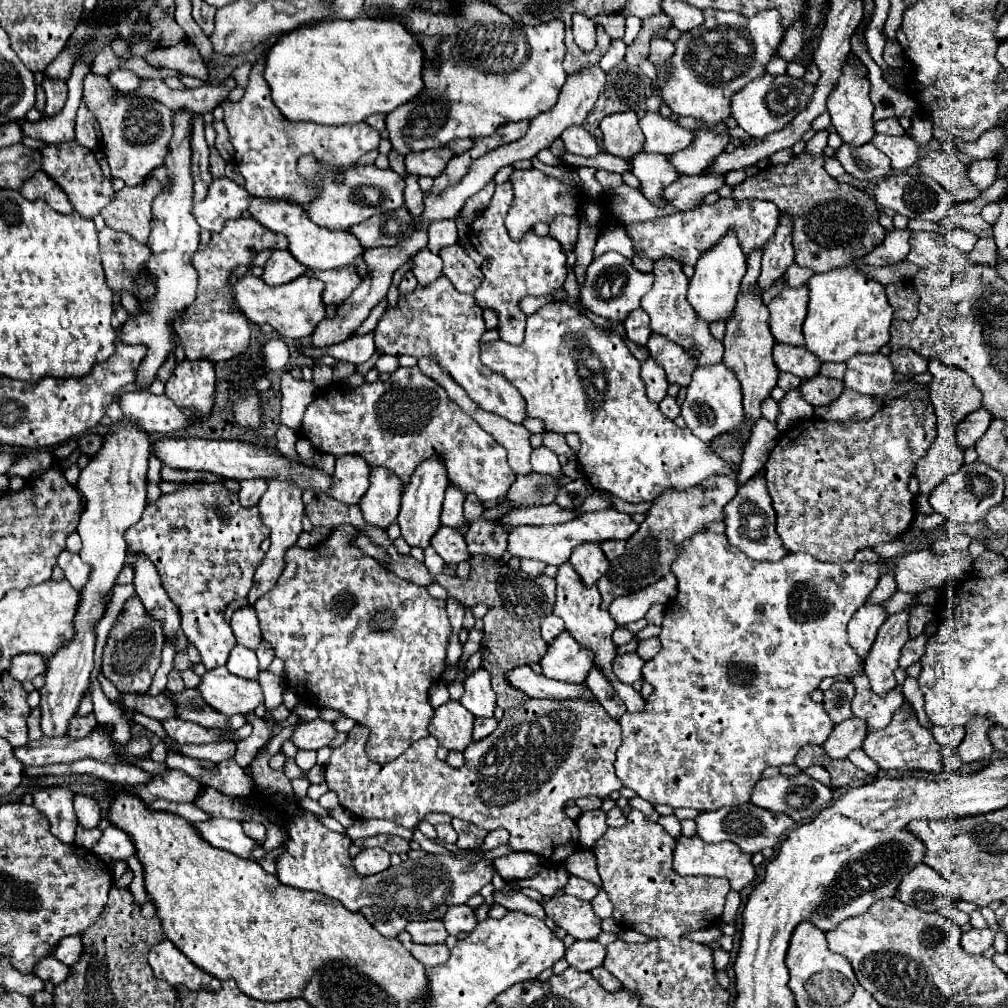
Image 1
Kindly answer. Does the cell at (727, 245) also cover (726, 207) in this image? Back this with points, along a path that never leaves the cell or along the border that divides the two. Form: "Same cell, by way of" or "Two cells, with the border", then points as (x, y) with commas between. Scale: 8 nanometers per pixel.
Two cells, with the border (694, 267), (699, 256), (707, 248), (716, 244), (717, 240), (730, 229), (735, 231), (746, 257)

